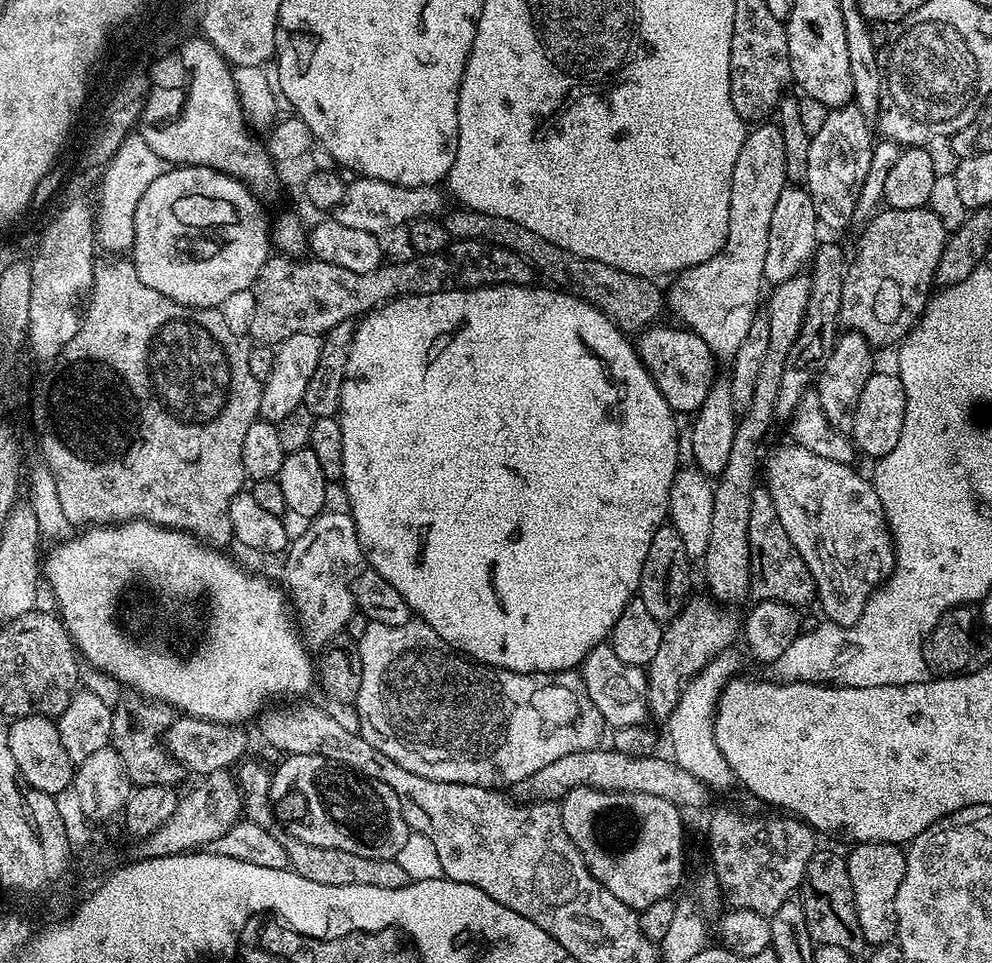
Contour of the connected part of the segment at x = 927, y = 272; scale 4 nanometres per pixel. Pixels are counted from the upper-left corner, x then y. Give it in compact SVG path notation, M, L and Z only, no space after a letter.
M927 206L914 210L885 207L863 226L856 261L849 263L848 275L844 277L840 322L873 346L896 346L915 328L928 307L938 258L942 258L950 232L942 226L942 218Z

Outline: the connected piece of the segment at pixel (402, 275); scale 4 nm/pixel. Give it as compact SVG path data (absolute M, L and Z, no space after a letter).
M480 240L455 241L450 255L439 252L401 264L384 262L366 274L354 274L354 270L342 270L342 266L315 258L304 259L272 254L262 270L258 270L250 289L252 317L248 320L248 328L253 341L278 346L293 334L320 336L338 326L338 322L363 317L401 296L447 292L450 288L488 288L492 284L531 285L534 275L532 265L518 254Z

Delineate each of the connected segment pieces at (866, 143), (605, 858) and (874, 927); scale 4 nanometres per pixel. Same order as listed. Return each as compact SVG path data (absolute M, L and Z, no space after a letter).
M849 102L843 104L840 108L831 109L826 118L822 130L818 134L811 136L810 158L808 159L808 178L806 187L810 198L814 202L817 221L829 224L832 228L844 228L855 217L856 203L858 202L859 191L862 190L862 184L866 180L866 174L869 173L870 160L874 145L873 125L864 117L862 110L858 110L855 103Z
M575 788L559 801L566 834L578 846L590 874L598 878L629 910L669 899L684 876L684 820L681 809L666 798L637 792L603 792Z
M856 844L853 849L846 859L864 943L868 946L891 945L896 939L896 895L906 874L905 849L895 844Z

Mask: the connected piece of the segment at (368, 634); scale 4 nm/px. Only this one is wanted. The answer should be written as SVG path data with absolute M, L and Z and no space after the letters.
M409 622L402 626L369 623L368 629L358 643L362 658L362 686L356 695L354 711L358 715L364 716L364 721L358 725L359 731L371 744L378 746L378 750L382 750L382 754L386 754L386 758L394 758L394 762L398 762L398 766L402 766L402 770L410 770L410 774L455 784L481 784L484 788L504 786L500 784L516 786L521 780L528 779L530 774L542 770L542 766L547 766L549 762L563 758L565 754L601 747L603 740L600 739L604 736L606 719L587 696L584 683L575 671L511 672L509 668L495 668L457 652L427 622Z

